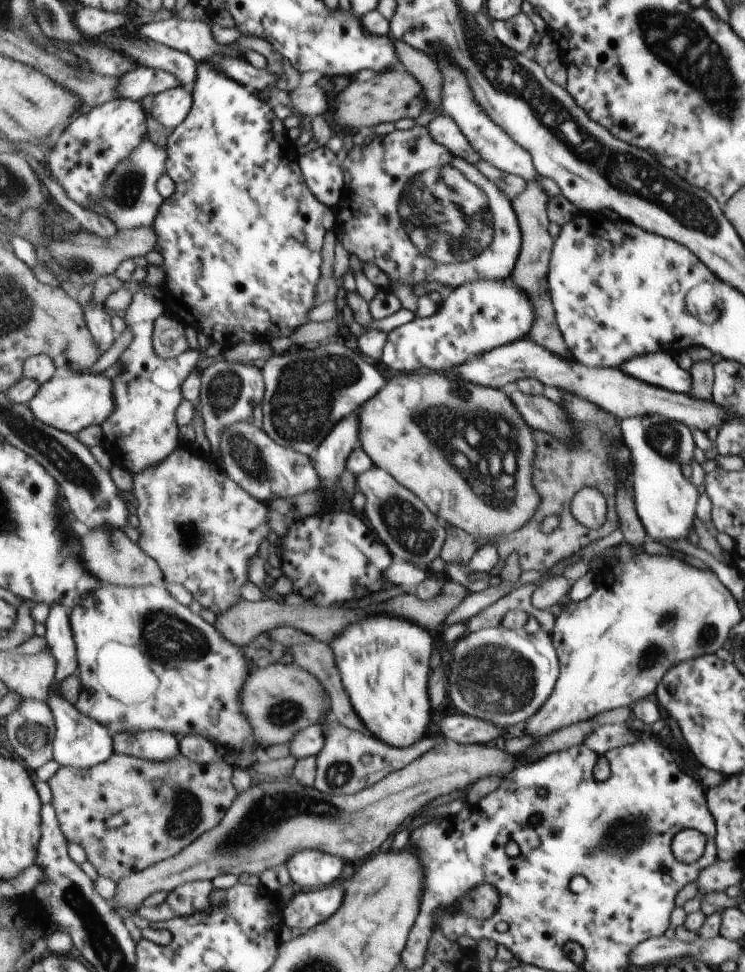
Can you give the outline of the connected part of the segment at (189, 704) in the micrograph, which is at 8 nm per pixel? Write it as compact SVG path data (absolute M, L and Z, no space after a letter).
M159 582L154 586L131 587L115 585L110 583L103 583L102 588L98 592L94 592L92 596L88 596L82 604L73 610L71 613L72 628L76 634L76 644L78 644L78 658L80 658L80 672L83 680L83 691L80 700L77 702L77 707L82 714L90 716L100 724L104 724L106 728L110 729L113 734L120 734L123 732L141 732L147 730L165 730L171 732L179 738L190 736L190 734L202 734L206 738L210 738L210 742L217 742L226 746L228 751L238 754L242 760L240 766L253 766L258 763L256 752L262 747L262 742L258 740L257 733L254 732L253 722L246 716L245 706L245 692L244 684L250 682L250 664L246 660L244 650L233 641L228 640L221 630L215 624L206 622L200 614L196 614L192 608L178 602L176 596L172 596L172 592L168 590L165 582Z

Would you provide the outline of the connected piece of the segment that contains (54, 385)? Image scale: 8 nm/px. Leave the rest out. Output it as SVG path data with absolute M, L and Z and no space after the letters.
M102 372L59 373L49 383L45 383L30 406L38 420L77 435L88 426L106 424L116 414L114 387L114 379L107 378Z

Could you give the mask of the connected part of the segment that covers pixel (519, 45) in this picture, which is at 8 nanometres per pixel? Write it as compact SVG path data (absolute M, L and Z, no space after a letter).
M523 11L508 20L493 20L492 32L508 49L526 54L536 34L534 24Z

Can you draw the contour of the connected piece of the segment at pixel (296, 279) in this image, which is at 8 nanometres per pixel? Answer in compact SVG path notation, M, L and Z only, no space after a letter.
M203 61L199 64L199 77L192 89L195 96L193 111L184 124L175 129L170 136L168 160L168 173L177 182L177 191L170 200L162 206L160 216L154 223L154 230L158 232L157 250L165 259L166 282L169 311L180 322L188 327L194 327L198 332L207 335L213 341L220 342L225 348L231 348L239 343L254 344L266 342L270 344L276 338L292 337L294 332L304 324L310 322L310 312L316 308L316 294L318 285L322 280L324 268L324 247L330 232L337 230L340 225L335 209L324 204L312 192L306 182L301 165L303 151L296 146L289 129L284 126L283 120L276 116L274 103L262 100L256 96L254 90L234 80L228 73L216 68L212 62Z

